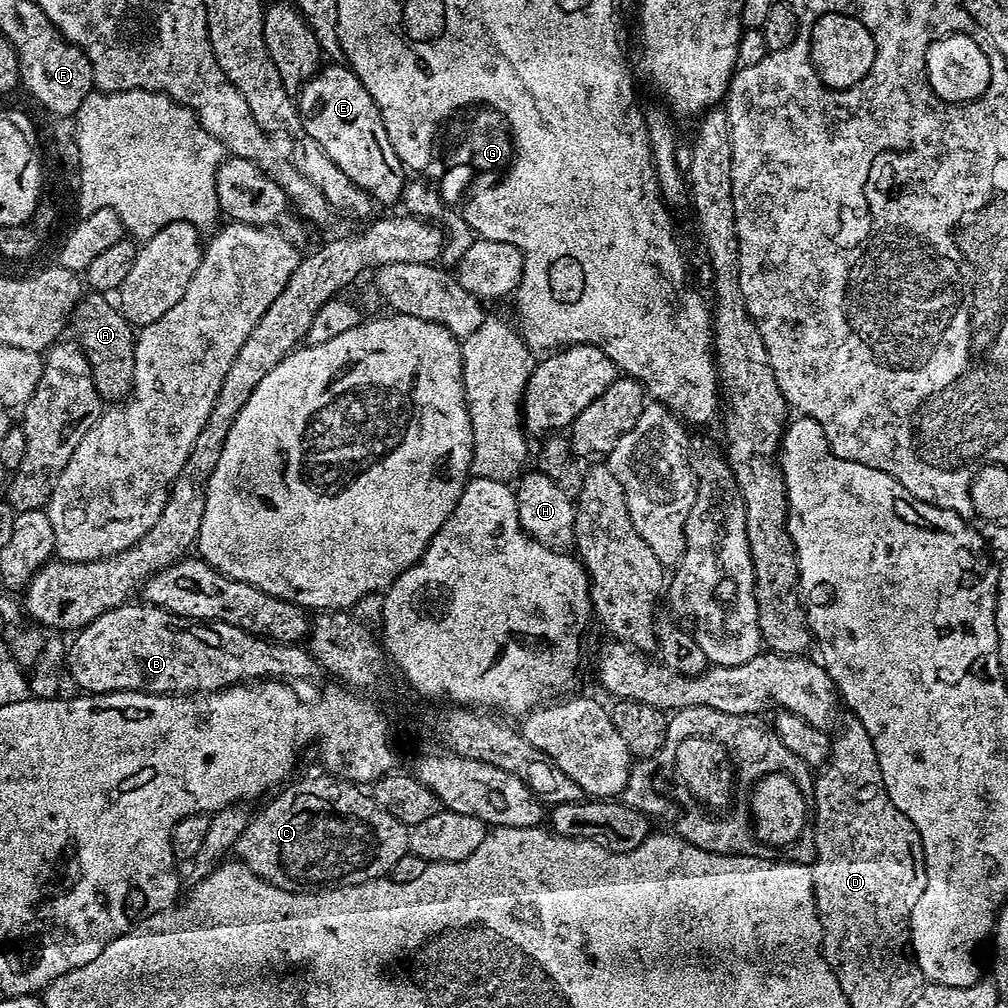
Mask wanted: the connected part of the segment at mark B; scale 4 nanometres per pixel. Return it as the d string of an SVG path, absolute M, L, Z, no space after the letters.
M129 602L120 605L120 607L110 610L106 614L102 614L98 618L94 618L94 622L90 622L85 628L79 629L75 633L76 636L66 648L66 672L67 675L74 678L77 689L83 690L85 693L93 692L155 692L157 694L203 694L206 692L216 692L219 688L229 688L232 684L243 684L254 680L263 680L271 678L274 680L283 680L285 682L308 682L318 674L321 675L322 669L316 663L316 659L307 647L297 646L294 644L278 644L271 640L264 639L263 636L255 636L246 630L242 630L238 626L230 626L226 622L218 622L217 620L187 620L184 616L179 616L173 612L168 612L165 608L157 608L154 604L147 602Z

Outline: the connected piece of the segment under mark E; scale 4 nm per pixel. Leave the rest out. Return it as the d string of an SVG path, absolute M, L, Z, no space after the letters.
M341 64L323 67L301 89L298 107L304 129L326 150L338 170L369 192L377 205L397 203L404 194L405 166L390 142L380 107L370 98L370 90L362 86L351 67Z

